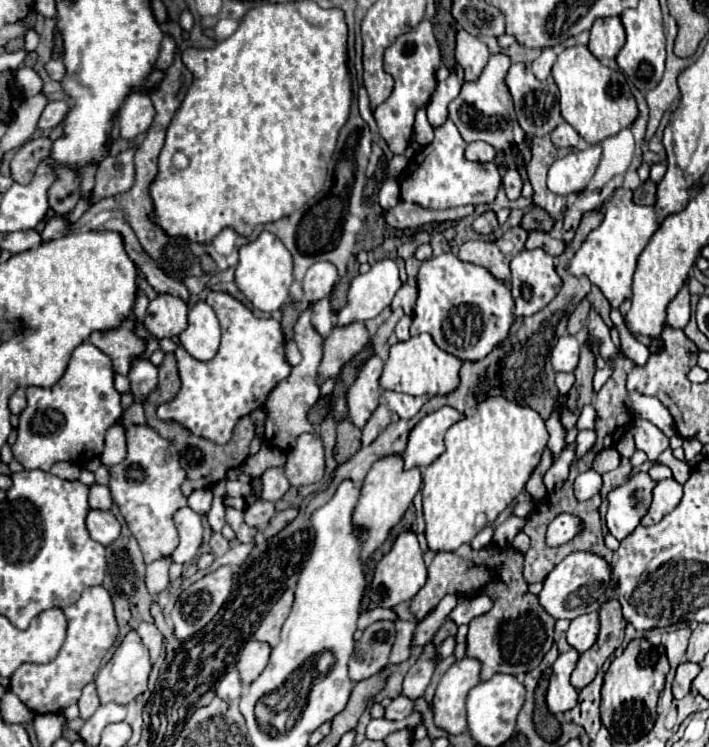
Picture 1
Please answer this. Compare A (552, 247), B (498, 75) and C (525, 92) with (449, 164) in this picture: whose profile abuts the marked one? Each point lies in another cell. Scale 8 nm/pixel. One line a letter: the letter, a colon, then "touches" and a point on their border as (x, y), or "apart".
A: apart
B: touches (458, 130)
C: apart

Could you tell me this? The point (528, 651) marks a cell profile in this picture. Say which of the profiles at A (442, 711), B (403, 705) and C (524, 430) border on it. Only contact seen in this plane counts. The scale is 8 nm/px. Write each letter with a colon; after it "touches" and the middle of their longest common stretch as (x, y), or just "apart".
A: touches (480, 664)
B: apart
C: touches (452, 550)

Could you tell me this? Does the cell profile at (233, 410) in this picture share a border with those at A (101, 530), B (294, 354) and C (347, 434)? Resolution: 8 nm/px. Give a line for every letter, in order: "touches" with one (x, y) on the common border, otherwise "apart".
A: apart
B: touches (285, 355)
C: apart

